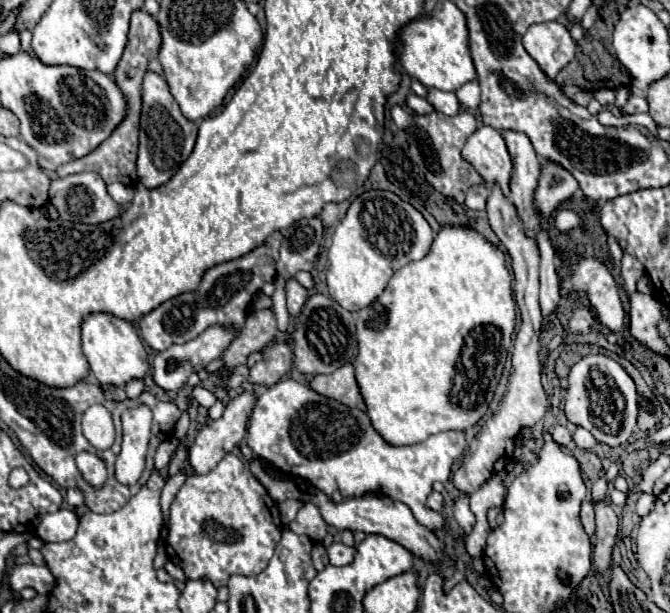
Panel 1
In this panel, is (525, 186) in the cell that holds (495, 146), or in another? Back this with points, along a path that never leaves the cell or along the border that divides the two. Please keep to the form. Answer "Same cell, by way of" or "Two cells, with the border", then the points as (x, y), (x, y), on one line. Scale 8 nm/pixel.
Two cells, with the border (501, 132), (501, 135), (503, 136), (505, 143), (507, 144), (507, 149), (509, 150), (512, 159), (512, 171), (510, 176), (510, 195), (508, 197)

